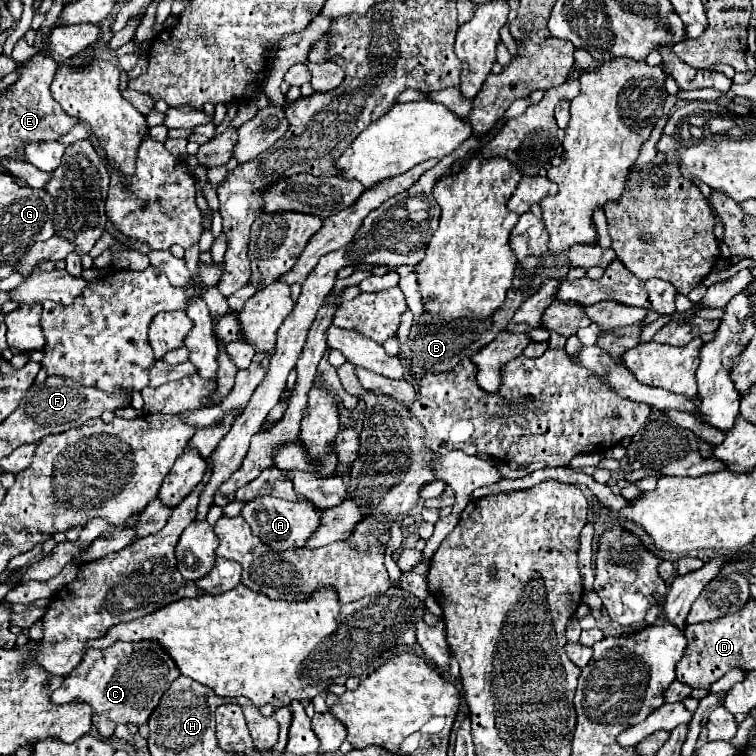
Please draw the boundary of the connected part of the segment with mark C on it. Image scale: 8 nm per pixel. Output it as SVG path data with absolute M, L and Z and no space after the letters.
M116 642L106 650L86 650L82 662L52 694L52 704L88 702L94 710L92 724L102 738L112 738L118 724L146 724L162 694L180 676L172 658L156 642Z

